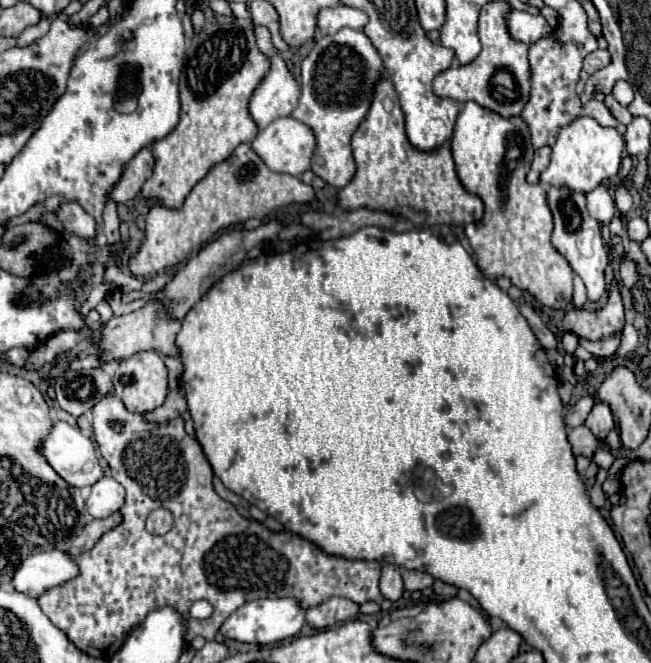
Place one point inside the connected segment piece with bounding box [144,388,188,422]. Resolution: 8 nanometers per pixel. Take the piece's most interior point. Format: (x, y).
(175, 405)

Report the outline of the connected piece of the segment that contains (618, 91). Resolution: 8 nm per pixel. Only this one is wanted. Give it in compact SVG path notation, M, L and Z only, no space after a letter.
M620 80L616 86L614 86L614 98L622 104L622 106L627 107L632 98L634 98L634 92L632 92L632 86L624 80Z

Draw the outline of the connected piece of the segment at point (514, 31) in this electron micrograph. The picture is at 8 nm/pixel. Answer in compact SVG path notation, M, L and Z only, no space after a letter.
M510 8L506 16L506 26L516 42L526 42L526 44L532 44L552 34L552 28L544 20L544 16L530 14L526 10L516 10L516 8Z

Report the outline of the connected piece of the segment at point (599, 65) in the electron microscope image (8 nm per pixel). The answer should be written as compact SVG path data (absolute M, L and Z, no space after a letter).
M596 50L596 52L592 52L592 54L586 56L586 60L584 60L584 70L586 70L588 74L594 74L594 72L602 70L602 68L608 66L608 64L610 64L610 54L608 54L608 50Z

